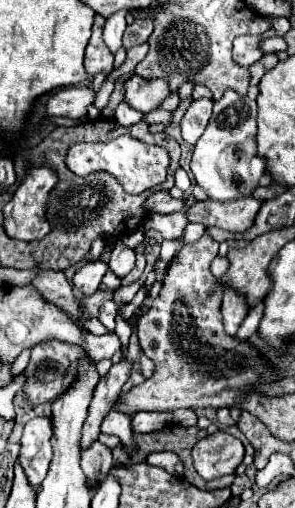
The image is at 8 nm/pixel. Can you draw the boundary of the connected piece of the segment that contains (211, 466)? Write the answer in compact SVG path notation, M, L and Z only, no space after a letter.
M214 432L200 440L194 450L194 468L204 480L234 474L244 458L244 444L226 432Z

